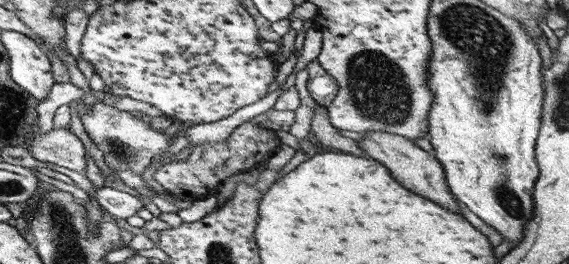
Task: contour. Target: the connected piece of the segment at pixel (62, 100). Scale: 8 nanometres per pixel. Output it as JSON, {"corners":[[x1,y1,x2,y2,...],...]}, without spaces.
{"corners":[[57,83,51,85,51,89,47,93,47,97,36,105,36,113,38,115,38,126,43,132,51,131,53,122,51,119,54,113,59,110,61,106,65,106,72,100,79,100,83,96,83,91,77,89,77,86,71,83]]}

